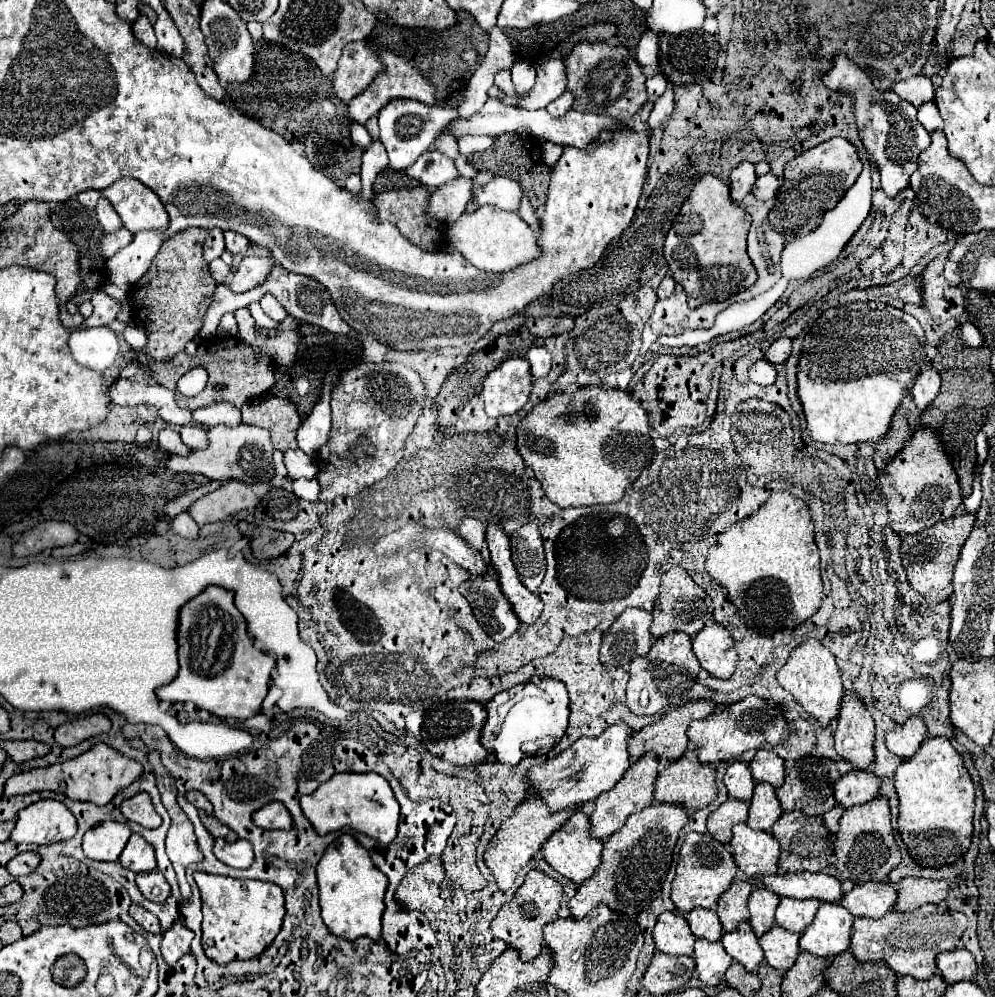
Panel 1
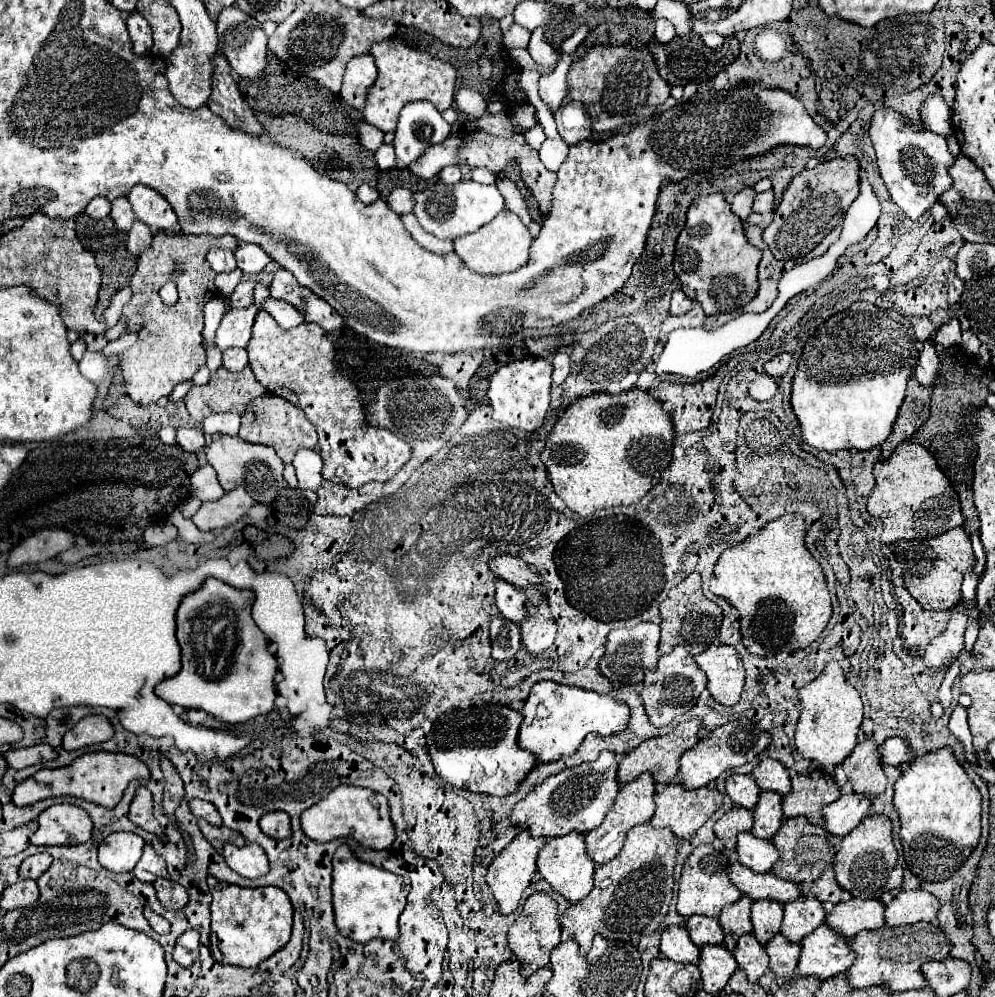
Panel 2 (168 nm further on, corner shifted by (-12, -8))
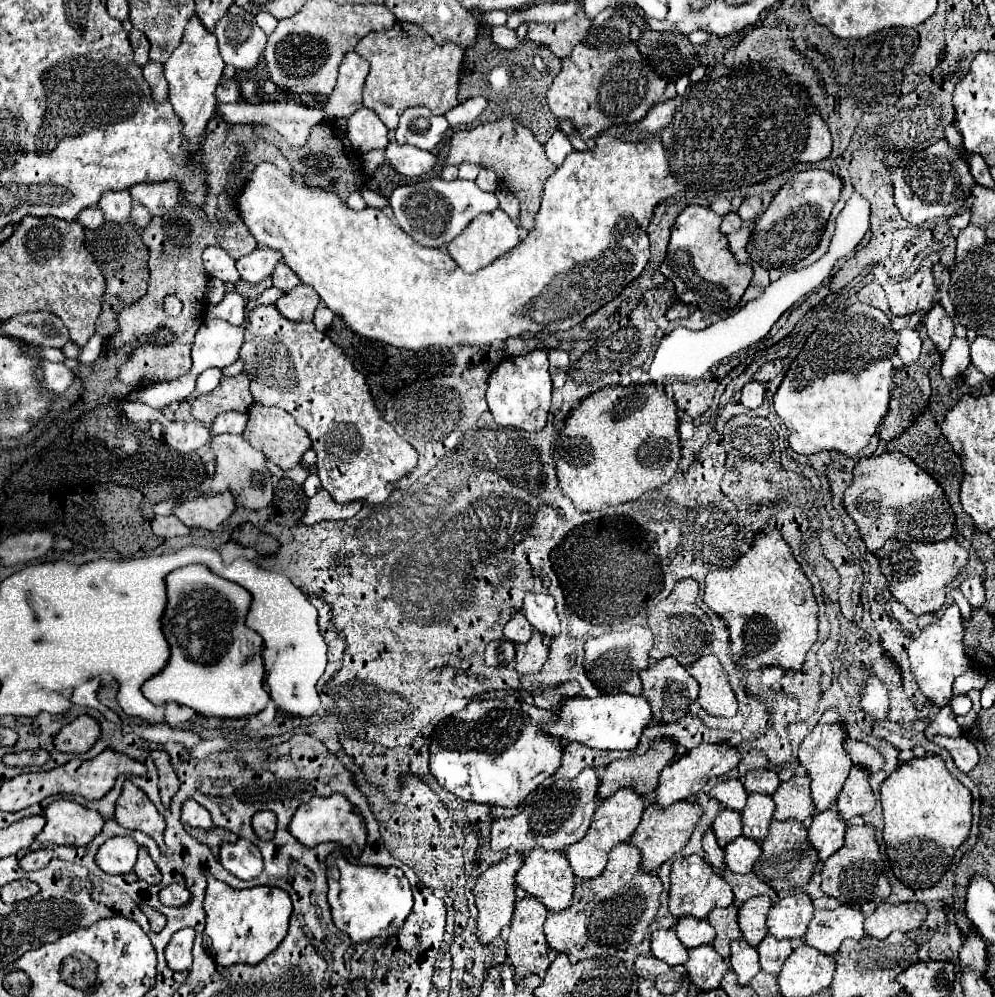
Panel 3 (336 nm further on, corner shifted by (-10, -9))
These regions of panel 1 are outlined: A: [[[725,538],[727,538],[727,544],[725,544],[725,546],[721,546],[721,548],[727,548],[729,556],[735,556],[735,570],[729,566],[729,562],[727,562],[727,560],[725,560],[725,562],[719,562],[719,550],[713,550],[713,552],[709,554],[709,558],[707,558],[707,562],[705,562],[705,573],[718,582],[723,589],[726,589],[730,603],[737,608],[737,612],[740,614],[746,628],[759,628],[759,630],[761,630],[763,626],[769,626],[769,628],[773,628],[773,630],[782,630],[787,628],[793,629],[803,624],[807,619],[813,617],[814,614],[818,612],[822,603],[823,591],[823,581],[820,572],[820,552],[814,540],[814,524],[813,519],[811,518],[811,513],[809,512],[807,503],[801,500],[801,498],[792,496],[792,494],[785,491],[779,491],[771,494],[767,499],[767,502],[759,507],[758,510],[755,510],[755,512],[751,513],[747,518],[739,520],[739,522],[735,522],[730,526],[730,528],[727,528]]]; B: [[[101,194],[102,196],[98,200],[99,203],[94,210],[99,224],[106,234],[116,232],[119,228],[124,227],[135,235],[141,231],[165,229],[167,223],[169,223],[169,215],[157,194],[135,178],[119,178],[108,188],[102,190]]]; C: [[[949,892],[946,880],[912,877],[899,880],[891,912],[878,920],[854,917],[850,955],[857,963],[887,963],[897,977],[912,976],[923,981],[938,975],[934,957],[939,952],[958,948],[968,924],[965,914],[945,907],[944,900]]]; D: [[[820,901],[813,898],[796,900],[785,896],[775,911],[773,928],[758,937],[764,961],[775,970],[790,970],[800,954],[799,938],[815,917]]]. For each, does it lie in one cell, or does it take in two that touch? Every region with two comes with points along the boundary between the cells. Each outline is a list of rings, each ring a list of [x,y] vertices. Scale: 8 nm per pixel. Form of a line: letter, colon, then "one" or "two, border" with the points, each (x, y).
A: one
B: two, border (102, 194), (120, 217), (123, 226)
C: two, border (943, 903), (924, 903), (913, 911), (893, 909)
D: two, border (776, 925), (778, 924), (786, 930), (800, 934)

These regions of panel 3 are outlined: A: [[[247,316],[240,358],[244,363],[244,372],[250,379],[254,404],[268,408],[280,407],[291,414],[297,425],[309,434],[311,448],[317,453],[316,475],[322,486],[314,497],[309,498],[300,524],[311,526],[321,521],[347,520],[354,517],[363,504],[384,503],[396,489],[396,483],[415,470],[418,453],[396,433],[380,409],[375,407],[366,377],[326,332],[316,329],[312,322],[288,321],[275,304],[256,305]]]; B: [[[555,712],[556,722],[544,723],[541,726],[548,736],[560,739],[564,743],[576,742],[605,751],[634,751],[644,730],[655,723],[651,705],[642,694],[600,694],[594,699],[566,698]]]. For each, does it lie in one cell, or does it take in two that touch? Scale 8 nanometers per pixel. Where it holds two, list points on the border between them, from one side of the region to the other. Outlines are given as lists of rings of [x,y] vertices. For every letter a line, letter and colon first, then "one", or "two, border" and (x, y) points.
A: two, border (322, 485), (336, 502), (361, 501), (364, 503)
B: one

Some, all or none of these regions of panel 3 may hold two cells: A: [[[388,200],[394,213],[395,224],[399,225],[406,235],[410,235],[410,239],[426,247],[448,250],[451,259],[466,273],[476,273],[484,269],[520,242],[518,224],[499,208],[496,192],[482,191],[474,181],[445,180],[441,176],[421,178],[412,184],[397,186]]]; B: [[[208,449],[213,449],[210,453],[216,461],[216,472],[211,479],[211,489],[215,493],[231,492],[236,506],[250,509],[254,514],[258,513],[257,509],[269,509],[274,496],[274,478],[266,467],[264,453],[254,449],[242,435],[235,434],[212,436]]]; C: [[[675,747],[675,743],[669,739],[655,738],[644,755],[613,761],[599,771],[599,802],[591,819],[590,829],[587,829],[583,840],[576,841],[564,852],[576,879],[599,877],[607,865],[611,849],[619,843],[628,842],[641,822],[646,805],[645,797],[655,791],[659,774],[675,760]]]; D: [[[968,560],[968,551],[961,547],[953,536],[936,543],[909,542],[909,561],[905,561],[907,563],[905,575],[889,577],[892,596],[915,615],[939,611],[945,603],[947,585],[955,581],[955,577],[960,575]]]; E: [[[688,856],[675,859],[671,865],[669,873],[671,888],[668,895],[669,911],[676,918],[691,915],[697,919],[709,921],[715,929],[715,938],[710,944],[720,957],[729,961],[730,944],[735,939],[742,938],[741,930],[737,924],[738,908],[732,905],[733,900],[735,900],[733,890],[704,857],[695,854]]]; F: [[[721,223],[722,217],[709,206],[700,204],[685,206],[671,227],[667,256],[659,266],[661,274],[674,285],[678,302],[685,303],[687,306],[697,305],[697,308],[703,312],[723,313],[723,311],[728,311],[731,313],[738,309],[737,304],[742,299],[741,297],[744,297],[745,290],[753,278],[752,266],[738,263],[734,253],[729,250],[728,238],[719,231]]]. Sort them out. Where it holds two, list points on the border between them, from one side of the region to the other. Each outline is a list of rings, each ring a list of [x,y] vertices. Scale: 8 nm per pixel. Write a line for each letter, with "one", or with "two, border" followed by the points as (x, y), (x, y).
A: two, border (498, 208), (489, 212), (481, 212), (445, 248)
B: one
C: two, border (644, 797), (629, 786), (624, 786), (599, 801)
D: one
E: two, border (731, 904), (714, 908), (706, 916), (707, 919)
F: one

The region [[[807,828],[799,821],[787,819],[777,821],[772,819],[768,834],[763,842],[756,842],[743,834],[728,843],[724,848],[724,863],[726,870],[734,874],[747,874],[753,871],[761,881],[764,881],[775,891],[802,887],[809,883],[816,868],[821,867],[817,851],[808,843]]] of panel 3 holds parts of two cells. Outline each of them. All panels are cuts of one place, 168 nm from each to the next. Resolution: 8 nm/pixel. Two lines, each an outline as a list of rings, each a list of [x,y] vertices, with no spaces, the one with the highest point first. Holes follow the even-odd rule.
[[[772,819],[767,837],[759,843],[761,855],[753,864],[753,873],[775,891],[783,891],[783,889],[791,889],[791,887],[803,888],[811,880],[813,871],[821,867],[817,851],[808,843],[807,830],[805,825],[799,821]]]
[[[742,834],[724,848],[726,870],[734,874],[747,874],[753,870],[753,864],[758,861],[760,855],[760,844]]]

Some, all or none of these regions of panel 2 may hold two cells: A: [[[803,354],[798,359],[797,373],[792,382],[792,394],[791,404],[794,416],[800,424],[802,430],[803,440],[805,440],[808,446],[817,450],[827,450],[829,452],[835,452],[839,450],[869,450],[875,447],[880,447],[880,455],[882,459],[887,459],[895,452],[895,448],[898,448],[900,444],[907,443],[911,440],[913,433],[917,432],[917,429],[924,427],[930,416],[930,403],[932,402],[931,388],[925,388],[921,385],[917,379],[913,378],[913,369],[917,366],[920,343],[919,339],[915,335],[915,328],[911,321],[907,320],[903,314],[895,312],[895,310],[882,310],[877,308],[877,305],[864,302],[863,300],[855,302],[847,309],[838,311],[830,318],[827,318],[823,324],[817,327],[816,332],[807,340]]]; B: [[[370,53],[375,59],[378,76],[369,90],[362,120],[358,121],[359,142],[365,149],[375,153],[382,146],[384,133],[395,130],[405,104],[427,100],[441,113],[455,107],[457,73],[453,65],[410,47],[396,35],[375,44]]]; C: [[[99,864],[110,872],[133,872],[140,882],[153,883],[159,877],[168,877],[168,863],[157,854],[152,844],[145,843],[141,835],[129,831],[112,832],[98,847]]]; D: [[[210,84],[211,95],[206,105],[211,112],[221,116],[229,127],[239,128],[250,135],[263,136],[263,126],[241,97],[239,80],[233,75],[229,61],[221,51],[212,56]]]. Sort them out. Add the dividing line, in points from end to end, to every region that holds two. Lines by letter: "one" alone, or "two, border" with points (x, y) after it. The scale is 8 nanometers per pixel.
A: two, border (912, 378), (906, 384), (906, 395), (900, 405), (892, 429), (879, 446)
B: two, border (362, 118), (372, 124), (383, 133)
C: two, border (145, 843), (140, 857), (132, 871)
D: one

